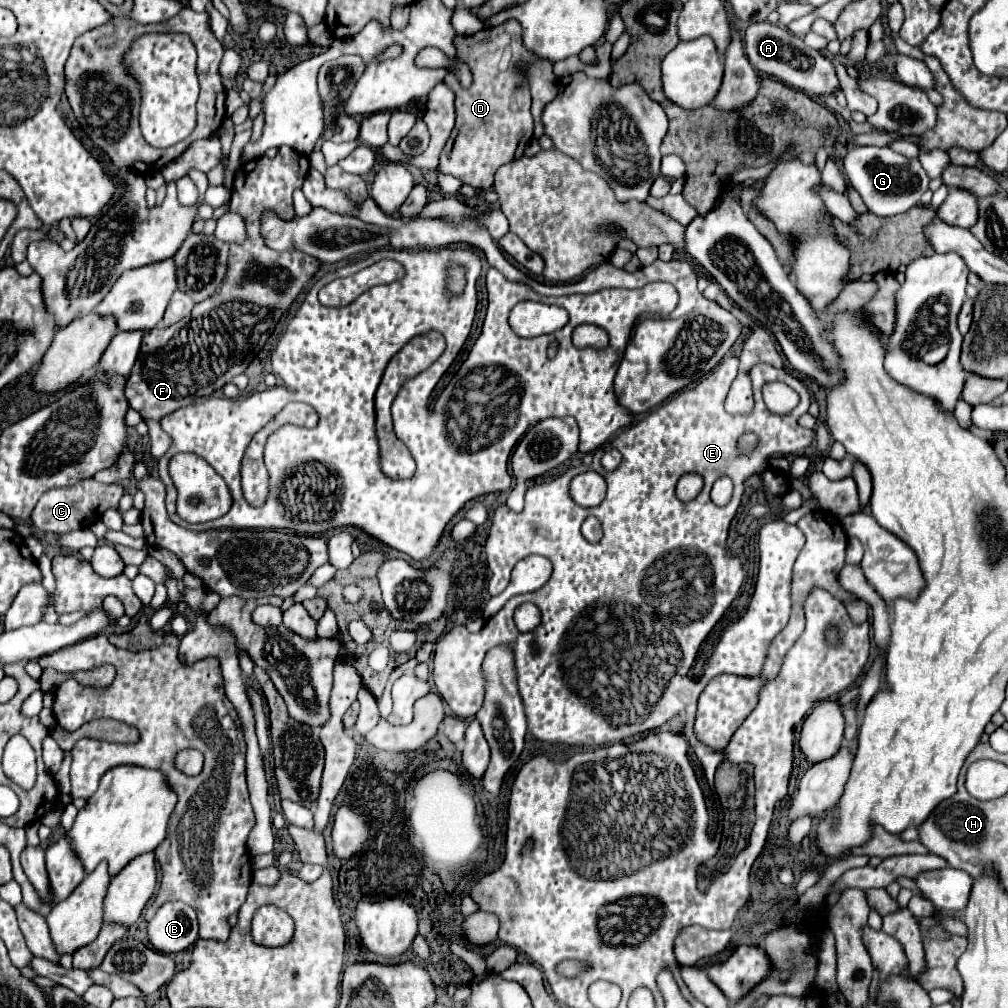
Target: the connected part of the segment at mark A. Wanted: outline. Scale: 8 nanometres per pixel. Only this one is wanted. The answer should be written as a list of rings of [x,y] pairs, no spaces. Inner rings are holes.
[[[768,22],[750,24],[746,28],[744,42],[746,42],[746,56],[756,70],[782,80],[792,88],[806,92],[810,98],[818,100],[820,94],[834,94],[836,90],[840,90],[834,64],[826,56],[822,56],[818,50],[804,46],[802,38],[790,34],[786,28],[780,28]]]

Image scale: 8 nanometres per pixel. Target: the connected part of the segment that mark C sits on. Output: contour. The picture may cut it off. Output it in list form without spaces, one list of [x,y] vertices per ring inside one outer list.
[[[94,478],[82,480],[70,488],[58,488],[46,492],[32,512],[32,524],[42,532],[74,532],[80,528],[90,528],[94,522],[100,520],[104,510],[114,508],[118,510],[118,502],[124,494],[122,484],[100,484]]]

